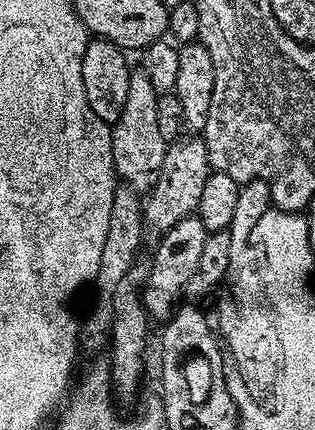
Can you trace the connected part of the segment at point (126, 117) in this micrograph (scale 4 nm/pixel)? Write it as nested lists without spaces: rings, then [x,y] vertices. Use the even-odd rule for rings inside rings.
[[[131,71],[128,99],[124,102],[124,110],[120,110],[120,118],[110,130],[117,179],[129,184],[139,194],[149,193],[156,178],[160,178],[160,165],[164,162],[164,154],[168,147],[168,141],[160,138],[160,121],[156,119],[156,102],[159,95],[156,90],[152,90],[152,82],[148,82],[146,72]]]

